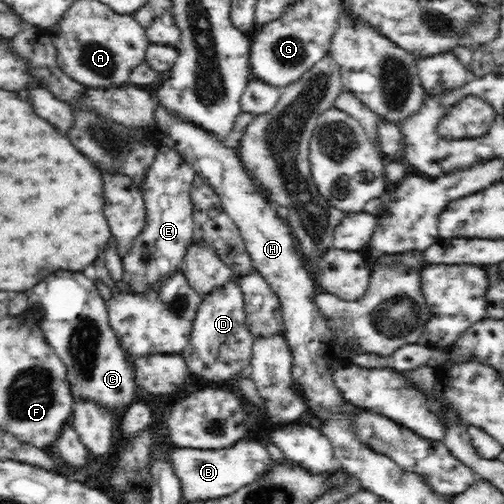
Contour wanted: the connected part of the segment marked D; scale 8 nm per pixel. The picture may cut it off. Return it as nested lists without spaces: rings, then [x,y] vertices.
[[[235,274],[224,285],[218,285],[203,296],[194,318],[189,344],[181,352],[194,374],[200,374],[206,380],[232,380],[240,371],[249,369],[255,339],[249,334],[243,306],[240,274]]]

